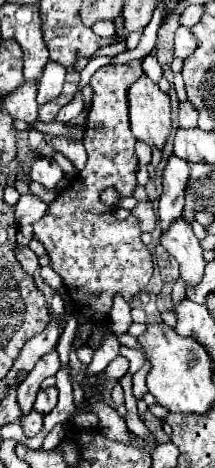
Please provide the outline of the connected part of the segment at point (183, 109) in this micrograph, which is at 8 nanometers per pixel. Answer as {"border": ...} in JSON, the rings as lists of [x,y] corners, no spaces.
{"border":[[[179,101],[177,119],[179,119],[179,125],[181,125],[181,127],[193,127],[193,125],[197,125],[197,117],[199,117],[199,113],[195,111],[193,103],[189,103],[189,101]]]}

